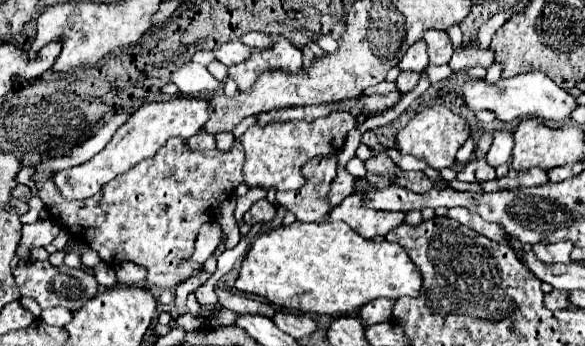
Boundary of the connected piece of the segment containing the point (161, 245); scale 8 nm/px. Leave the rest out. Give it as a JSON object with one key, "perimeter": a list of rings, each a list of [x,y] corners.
{"perimeter":[[[172,137],[166,141],[166,145],[150,159],[144,159],[142,163],[134,165],[124,175],[118,175],[110,183],[102,187],[100,193],[84,199],[84,201],[64,201],[56,189],[56,185],[48,179],[38,183],[38,195],[44,201],[46,209],[50,211],[50,217],[60,223],[64,229],[70,231],[72,239],[86,241],[106,265],[114,267],[116,257],[122,261],[132,261],[148,271],[146,283],[156,287],[176,287],[182,281],[186,281],[198,265],[190,263],[190,255],[194,253],[194,241],[200,231],[200,227],[208,221],[214,221],[216,209],[224,199],[228,199],[243,181],[243,165],[245,154],[242,145],[236,143],[228,153],[210,151],[200,153],[186,147],[184,139]]]}

